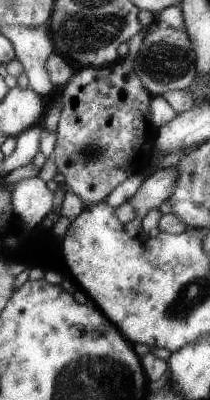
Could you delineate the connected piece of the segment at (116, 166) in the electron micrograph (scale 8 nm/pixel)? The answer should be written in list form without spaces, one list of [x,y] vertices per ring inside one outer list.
[[[141,30],[130,43],[129,53],[122,61],[106,67],[93,68],[90,66],[80,67],[62,89],[62,113],[57,125],[58,140],[53,152],[52,159],[56,161],[58,173],[64,175],[66,188],[70,188],[84,205],[102,202],[130,175],[142,172],[152,160],[154,143],[159,129],[154,125],[151,117],[151,101],[153,96],[144,87],[140,76],[134,71],[134,60],[140,53],[142,40],[146,30]]]

